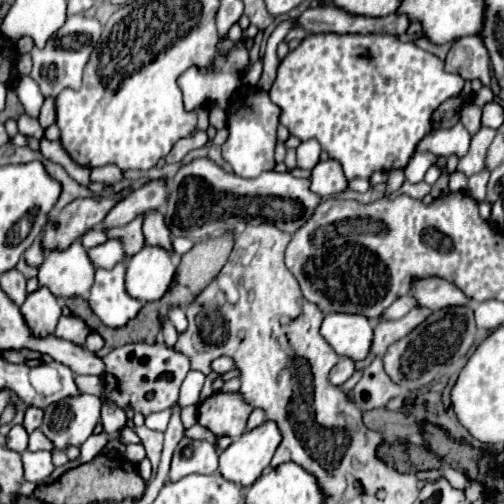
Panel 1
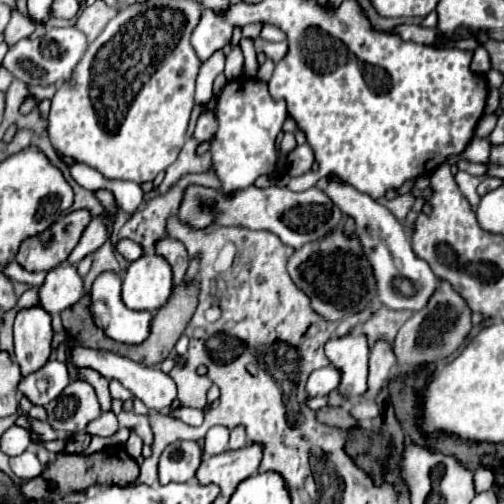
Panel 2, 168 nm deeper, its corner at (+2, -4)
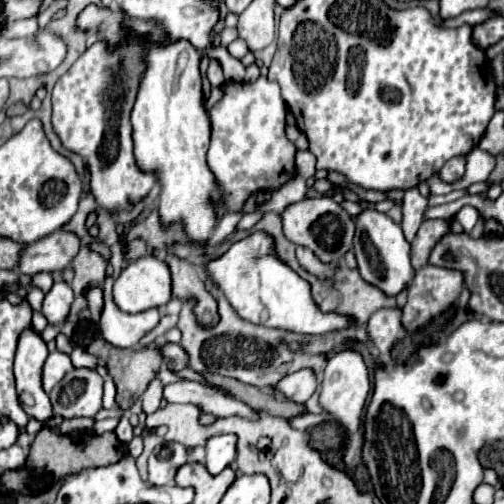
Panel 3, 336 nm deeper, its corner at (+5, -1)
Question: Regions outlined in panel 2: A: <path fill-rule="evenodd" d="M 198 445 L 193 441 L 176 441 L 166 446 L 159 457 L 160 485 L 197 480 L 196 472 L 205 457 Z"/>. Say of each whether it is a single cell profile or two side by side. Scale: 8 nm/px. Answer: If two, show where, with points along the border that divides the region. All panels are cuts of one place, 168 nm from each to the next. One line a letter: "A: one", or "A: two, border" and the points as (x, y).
A: one

